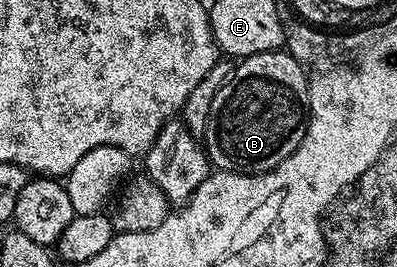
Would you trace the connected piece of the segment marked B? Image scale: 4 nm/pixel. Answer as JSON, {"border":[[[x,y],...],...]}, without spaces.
{"border":[[[285,51],[243,57],[235,64],[234,72],[222,84],[220,91],[216,91],[216,99],[212,99],[212,111],[208,115],[208,123],[206,124],[206,132],[204,134],[206,156],[215,170],[228,173],[267,173],[276,168],[280,163],[284,163],[284,159],[288,159],[288,155],[292,155],[292,151],[296,151],[296,147],[300,147],[300,143],[306,134],[306,125],[310,122],[310,82],[308,73],[305,73],[302,69],[305,69],[303,62],[297,61],[291,53]]]}

